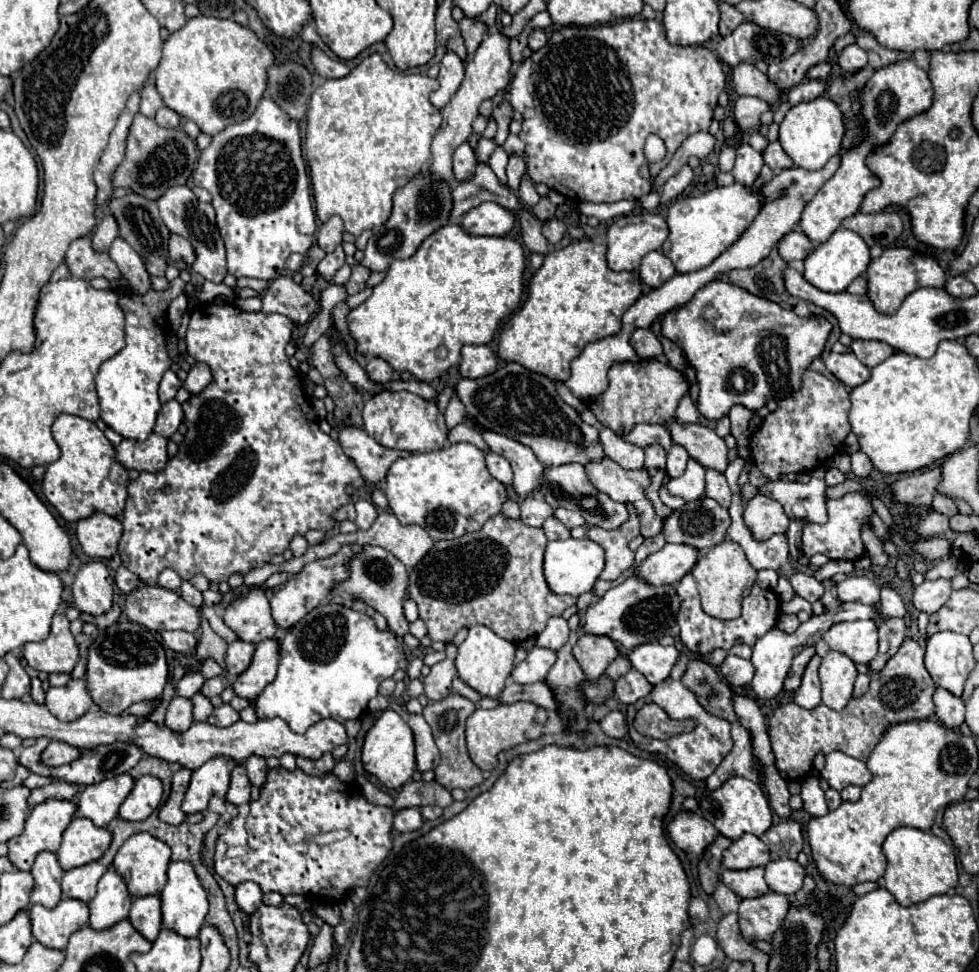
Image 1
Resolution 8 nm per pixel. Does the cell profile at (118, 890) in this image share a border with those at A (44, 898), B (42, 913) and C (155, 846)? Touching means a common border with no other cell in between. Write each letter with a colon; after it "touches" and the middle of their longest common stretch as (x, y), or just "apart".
A: apart
B: touches (89, 912)
C: touches (124, 881)

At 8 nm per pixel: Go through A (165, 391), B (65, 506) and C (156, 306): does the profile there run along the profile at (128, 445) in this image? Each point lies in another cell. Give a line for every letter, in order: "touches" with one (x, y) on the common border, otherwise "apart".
A: apart
B: touches (118, 461)
C: touches (139, 440)

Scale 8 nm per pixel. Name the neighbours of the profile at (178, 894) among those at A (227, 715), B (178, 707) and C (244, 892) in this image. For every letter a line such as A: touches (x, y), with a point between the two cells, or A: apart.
A: apart
B: apart
C: apart

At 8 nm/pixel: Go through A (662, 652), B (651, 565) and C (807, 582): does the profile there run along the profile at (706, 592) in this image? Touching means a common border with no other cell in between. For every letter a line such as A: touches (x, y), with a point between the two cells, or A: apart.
A: apart
B: touches (696, 563)
C: apart

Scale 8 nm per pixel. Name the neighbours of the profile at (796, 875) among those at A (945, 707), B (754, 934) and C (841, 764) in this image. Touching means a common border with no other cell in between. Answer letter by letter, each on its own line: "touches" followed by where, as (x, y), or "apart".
A: apart
B: touches (780, 893)
C: apart

